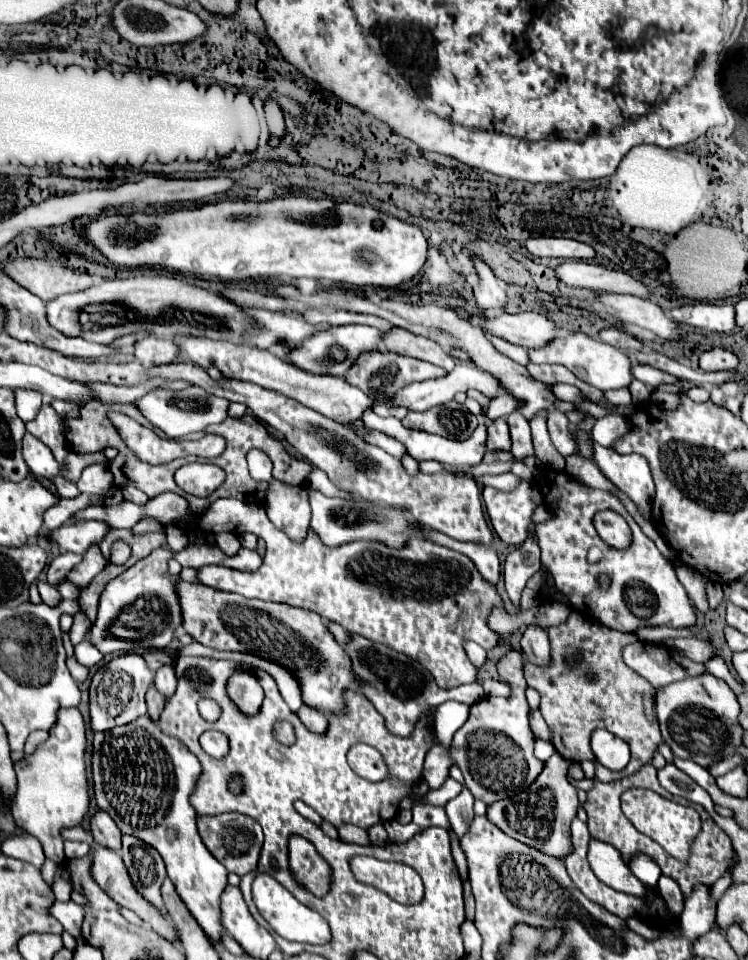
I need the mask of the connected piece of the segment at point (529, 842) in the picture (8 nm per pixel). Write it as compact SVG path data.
M558 752L552 754L540 776L526 788L524 792L516 794L514 798L494 802L488 806L488 820L494 822L504 834L508 834L514 840L520 840L526 846L538 848L554 858L564 858L566 852L572 852L572 840L570 840L570 822L576 818L576 810L580 806L576 788L570 786L566 780L568 774L568 760L558 756Z

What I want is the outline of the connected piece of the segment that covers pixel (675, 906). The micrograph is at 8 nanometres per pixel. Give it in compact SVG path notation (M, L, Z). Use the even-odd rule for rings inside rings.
M666 876L660 878L660 882L658 882L658 894L664 898L668 910L674 916L680 916L680 912L684 908L684 896L682 896L678 884L672 878L666 878Z

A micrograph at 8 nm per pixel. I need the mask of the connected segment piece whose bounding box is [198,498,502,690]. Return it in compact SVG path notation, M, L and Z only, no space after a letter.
M218 498L200 518L200 528L207 533L230 532L234 535L254 533L264 539L266 556L258 572L240 572L222 566L204 566L198 570L198 578L202 584L210 588L218 588L224 592L238 592L246 598L258 598L266 602L282 602L296 608L304 608L320 614L322 618L340 624L350 634L360 634L372 642L386 644L396 652L402 652L418 664L422 664L436 680L440 688L456 688L462 684L476 682L476 668L468 660L464 652L464 642L472 640L486 650L492 650L498 644L498 634L488 628L488 614L492 606L502 606L502 600L492 584L488 584L474 562L450 548L438 546L424 538L414 538L406 548L394 550L378 542L350 542L338 548L326 548L314 532L308 532L302 544L290 542L286 534L282 534L268 520L264 508L260 504L246 504L236 498Z

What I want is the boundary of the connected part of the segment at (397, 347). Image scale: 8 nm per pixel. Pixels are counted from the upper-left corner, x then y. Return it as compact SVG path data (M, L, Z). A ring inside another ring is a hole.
M390 328L388 332L384 332L382 342L390 352L420 358L430 364L442 366L446 370L454 368L454 360L448 356L448 352L444 348L440 348L440 344L436 344L428 338L422 338L422 336L414 336L402 328Z

